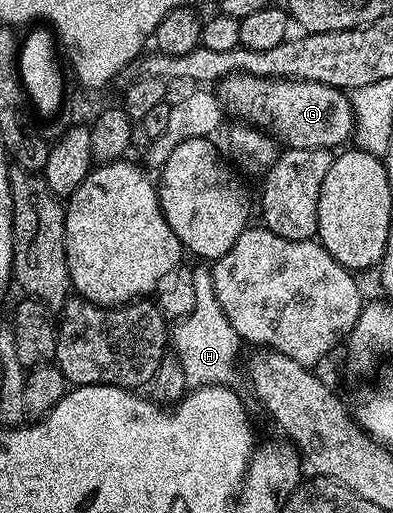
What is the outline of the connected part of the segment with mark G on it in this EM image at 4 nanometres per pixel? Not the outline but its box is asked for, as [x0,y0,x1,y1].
[218,73,355,150]

